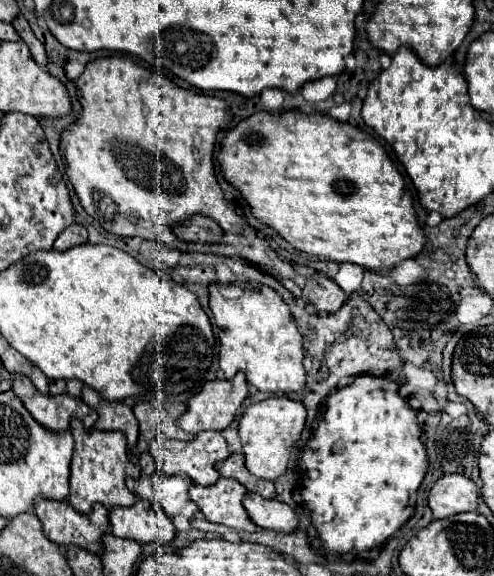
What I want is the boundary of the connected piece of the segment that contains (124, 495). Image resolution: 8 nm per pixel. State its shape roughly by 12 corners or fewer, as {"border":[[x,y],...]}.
{"border":[[71,423],[69,503],[131,507],[127,439]]}

